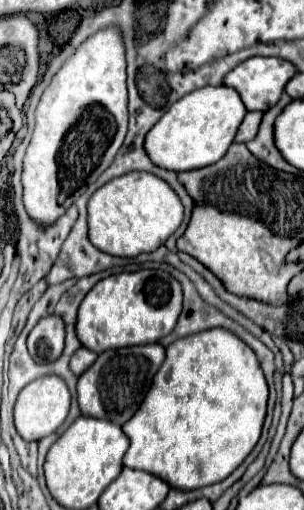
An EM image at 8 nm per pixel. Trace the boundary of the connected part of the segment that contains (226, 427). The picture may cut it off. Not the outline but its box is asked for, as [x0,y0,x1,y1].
[122,329,268,491]

